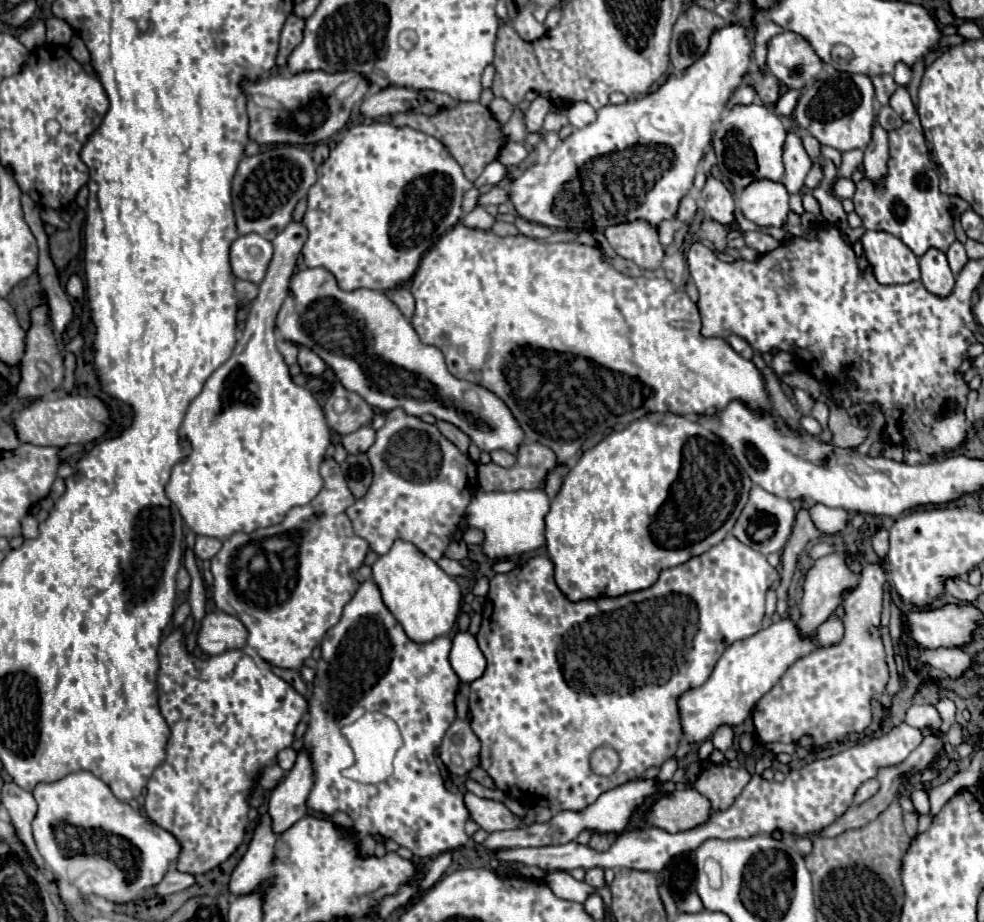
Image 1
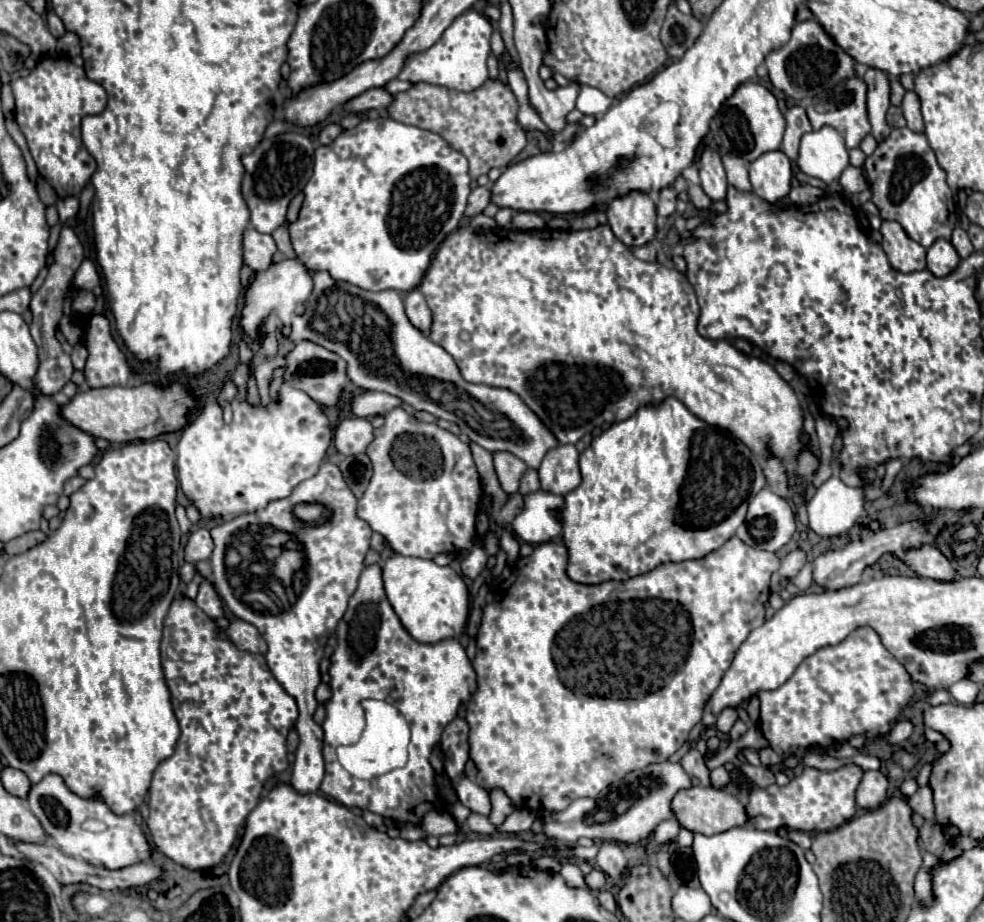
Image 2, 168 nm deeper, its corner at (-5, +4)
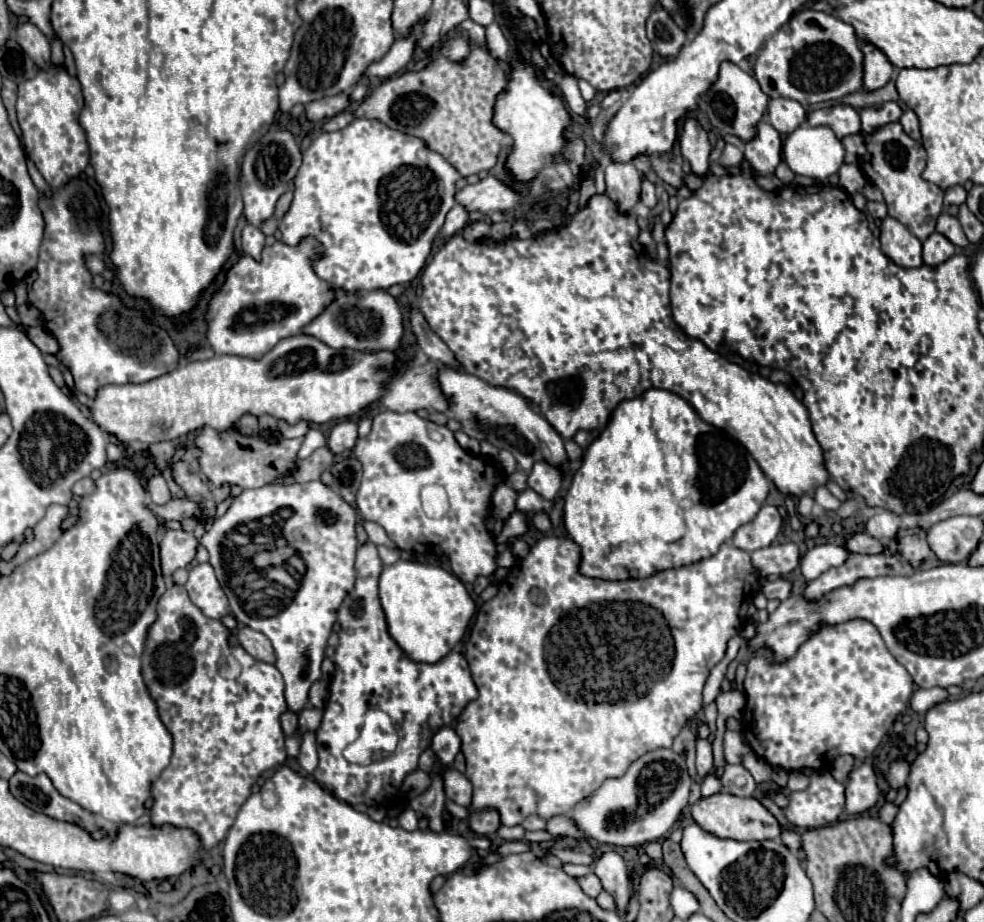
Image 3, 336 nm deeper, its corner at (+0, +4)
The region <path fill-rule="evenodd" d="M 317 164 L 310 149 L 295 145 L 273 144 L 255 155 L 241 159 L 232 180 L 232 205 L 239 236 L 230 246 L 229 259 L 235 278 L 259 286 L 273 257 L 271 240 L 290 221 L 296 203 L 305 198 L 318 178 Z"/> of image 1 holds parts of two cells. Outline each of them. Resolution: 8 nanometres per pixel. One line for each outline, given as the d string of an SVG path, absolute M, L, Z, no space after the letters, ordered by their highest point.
M273 144L255 155L241 159L232 180L232 205L239 236L258 233L273 240L290 221L296 203L305 198L318 178L317 164L310 149L295 145Z
M258 233L238 236L230 246L229 259L235 278L250 281L259 286L267 273L273 257L273 246L269 239Z

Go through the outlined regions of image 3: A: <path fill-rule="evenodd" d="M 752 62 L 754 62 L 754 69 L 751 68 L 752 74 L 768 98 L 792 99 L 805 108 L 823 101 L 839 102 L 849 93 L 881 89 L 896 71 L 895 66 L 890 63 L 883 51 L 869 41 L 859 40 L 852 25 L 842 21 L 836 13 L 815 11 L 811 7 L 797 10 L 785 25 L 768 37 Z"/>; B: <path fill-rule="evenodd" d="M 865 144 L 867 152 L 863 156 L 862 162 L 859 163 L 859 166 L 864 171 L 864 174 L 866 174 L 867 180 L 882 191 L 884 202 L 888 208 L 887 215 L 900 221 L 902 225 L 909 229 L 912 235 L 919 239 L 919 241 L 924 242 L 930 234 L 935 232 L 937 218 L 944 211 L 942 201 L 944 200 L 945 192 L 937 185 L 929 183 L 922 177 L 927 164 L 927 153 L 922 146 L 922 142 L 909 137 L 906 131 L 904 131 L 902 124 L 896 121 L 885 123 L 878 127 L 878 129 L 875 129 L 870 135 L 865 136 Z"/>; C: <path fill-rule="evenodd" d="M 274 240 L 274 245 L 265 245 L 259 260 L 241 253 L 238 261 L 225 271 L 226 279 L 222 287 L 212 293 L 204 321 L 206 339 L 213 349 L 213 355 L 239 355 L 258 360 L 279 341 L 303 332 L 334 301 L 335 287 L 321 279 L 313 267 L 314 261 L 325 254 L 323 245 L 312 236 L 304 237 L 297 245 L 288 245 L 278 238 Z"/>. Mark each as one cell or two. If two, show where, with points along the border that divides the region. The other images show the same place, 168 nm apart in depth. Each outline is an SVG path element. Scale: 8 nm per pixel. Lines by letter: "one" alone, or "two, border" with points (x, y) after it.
A: two, border (860, 41), (858, 48), (863, 55), (862, 80), (864, 89)
B: one
C: one

